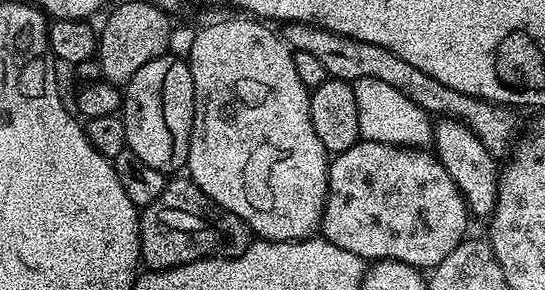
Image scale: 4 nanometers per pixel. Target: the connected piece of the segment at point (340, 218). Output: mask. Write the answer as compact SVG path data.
M359 139L348 150L337 153L330 160L330 177L326 191L326 205L322 211L321 235L328 242L361 256L363 261L399 260L419 270L432 270L456 246L467 239L466 198L456 186L448 170L433 151L418 146L381 144Z

